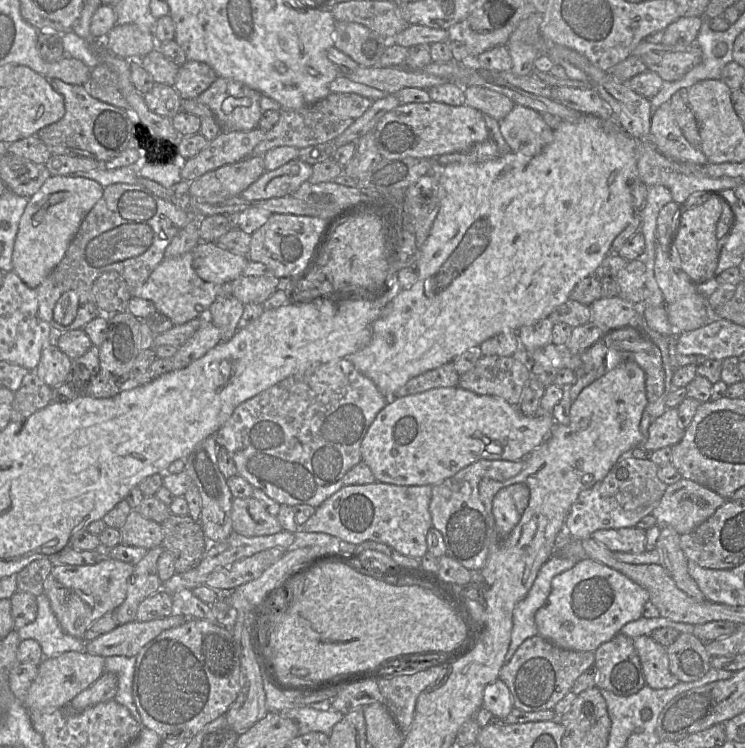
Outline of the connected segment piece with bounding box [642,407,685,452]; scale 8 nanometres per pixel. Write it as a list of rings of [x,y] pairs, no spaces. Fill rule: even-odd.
[[[667,408],[649,427],[648,436],[643,447],[653,452],[666,446],[673,446],[684,436],[685,428],[681,427],[677,408]]]

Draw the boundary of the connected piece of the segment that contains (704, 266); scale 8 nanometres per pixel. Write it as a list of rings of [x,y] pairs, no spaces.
[[[710,198],[704,204],[689,209],[682,217],[676,248],[681,259],[681,269],[691,282],[701,281],[715,275],[718,267],[717,225],[722,213],[722,204],[716,198]]]

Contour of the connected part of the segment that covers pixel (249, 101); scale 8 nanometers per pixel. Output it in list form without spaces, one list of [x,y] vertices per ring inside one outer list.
[[[217,77],[211,86],[201,93],[196,100],[211,109],[222,132],[250,131],[258,127],[262,116],[261,96],[258,91],[239,81]]]

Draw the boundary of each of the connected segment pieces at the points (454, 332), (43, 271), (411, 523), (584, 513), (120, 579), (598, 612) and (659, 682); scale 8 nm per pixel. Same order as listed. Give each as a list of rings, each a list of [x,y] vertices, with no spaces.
[[[586,115],[577,122],[561,121],[556,129],[554,129],[553,141],[547,145],[544,150],[533,158],[528,158],[522,154],[510,152],[506,155],[501,155],[494,160],[489,160],[481,163],[452,163],[437,170],[437,180],[440,185],[440,207],[437,216],[431,227],[430,234],[418,252],[417,270],[418,279],[412,287],[402,289],[392,301],[384,306],[382,316],[379,317],[372,325],[372,339],[370,343],[362,350],[349,356],[350,361],[356,368],[364,375],[369,377],[378,389],[387,398],[392,398],[393,394],[402,387],[409,379],[420,375],[428,370],[434,369],[445,363],[451,363],[454,358],[461,355],[470,349],[477,349],[484,341],[504,332],[504,331],[518,331],[524,326],[534,325],[540,320],[549,317],[551,312],[562,305],[569,299],[569,294],[575,285],[585,277],[598,273],[598,268],[604,258],[611,253],[611,245],[614,239],[638,216],[632,205],[631,186],[638,178],[637,156],[636,156],[636,139],[629,136],[627,132],[614,119],[602,119],[600,117]]]
[[[51,175],[29,198],[12,252],[13,271],[29,288],[36,289],[61,261],[81,222],[101,198],[103,189],[88,178]]]
[[[374,482],[364,485],[343,486],[317,507],[316,512],[301,528],[306,532],[326,533],[355,545],[364,541],[383,543],[405,556],[421,559],[428,552],[426,536],[432,527],[429,512],[431,499],[431,485],[398,486]]]
[[[623,455],[608,474],[593,487],[580,492],[565,520],[565,529],[573,538],[590,538],[600,529],[633,527],[658,506],[668,485],[657,476],[659,466],[651,459]]]
[[[104,558],[93,565],[55,563],[44,581],[44,593],[63,631],[84,639],[91,624],[108,612],[113,612],[126,598],[128,581],[134,566],[130,563]]]
[[[585,558],[552,579],[551,592],[537,610],[538,635],[572,651],[593,651],[611,640],[628,622],[641,618],[649,592],[621,572]]]
[[[650,635],[634,638],[634,646],[640,659],[646,685],[653,689],[671,688],[679,679],[669,670],[666,647]]]

